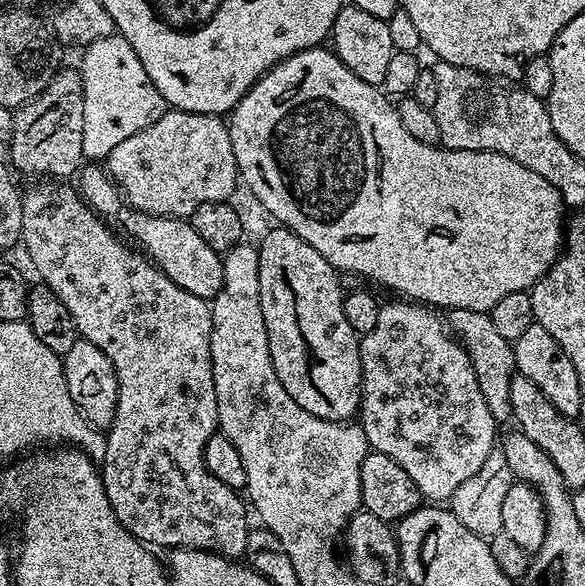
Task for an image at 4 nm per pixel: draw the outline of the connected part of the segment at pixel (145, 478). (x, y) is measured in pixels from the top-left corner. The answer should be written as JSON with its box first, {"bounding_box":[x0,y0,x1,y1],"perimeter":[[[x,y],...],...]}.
{"bounding_box":[21,179,251,559],"perimeter":[[[41,179],[30,189],[26,188],[23,193],[23,231],[21,232],[21,245],[25,253],[29,256],[29,261],[33,264],[33,269],[38,273],[40,284],[47,286],[67,307],[67,312],[71,314],[71,319],[75,323],[80,340],[87,343],[95,343],[107,359],[111,359],[111,367],[115,367],[117,376],[117,406],[115,407],[115,419],[109,424],[105,433],[105,442],[107,451],[105,460],[100,466],[99,472],[101,482],[107,491],[107,499],[123,527],[135,535],[141,544],[150,547],[157,545],[166,545],[166,550],[175,549],[205,549],[209,553],[217,553],[221,557],[230,559],[241,559],[245,556],[247,547],[247,535],[251,528],[250,510],[243,500],[242,494],[236,489],[227,487],[227,483],[215,479],[211,471],[207,469],[205,462],[205,448],[207,439],[218,432],[217,424],[217,400],[215,399],[215,379],[213,378],[213,364],[211,363],[211,331],[213,330],[213,311],[210,302],[199,295],[191,295],[191,291],[183,291],[179,283],[171,283],[162,269],[157,268],[144,253],[136,248],[128,249],[124,245],[126,242],[120,236],[116,237],[108,229],[106,222],[98,214],[94,213],[93,208],[85,202],[76,188],[73,189],[69,183],[62,183],[57,179]]]}

